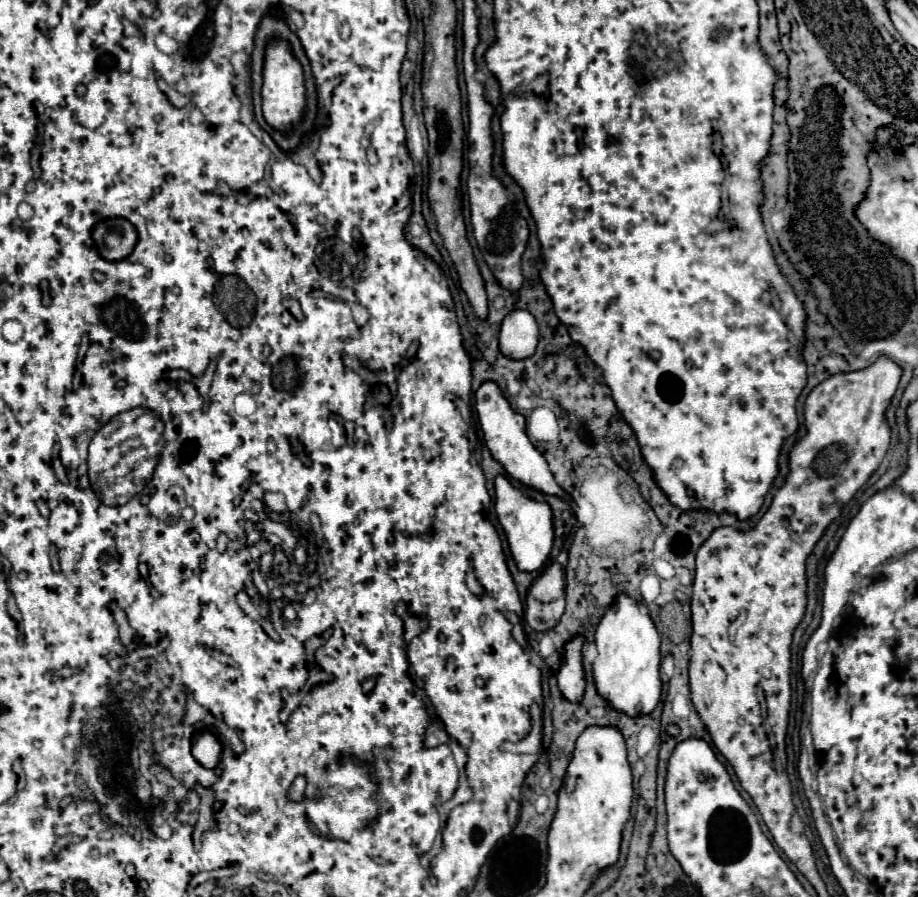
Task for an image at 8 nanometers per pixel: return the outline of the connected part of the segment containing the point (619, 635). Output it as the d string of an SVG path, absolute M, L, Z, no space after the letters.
M618 595L596 627L598 657L592 663L596 691L624 715L650 715L660 701L660 633L640 603Z

